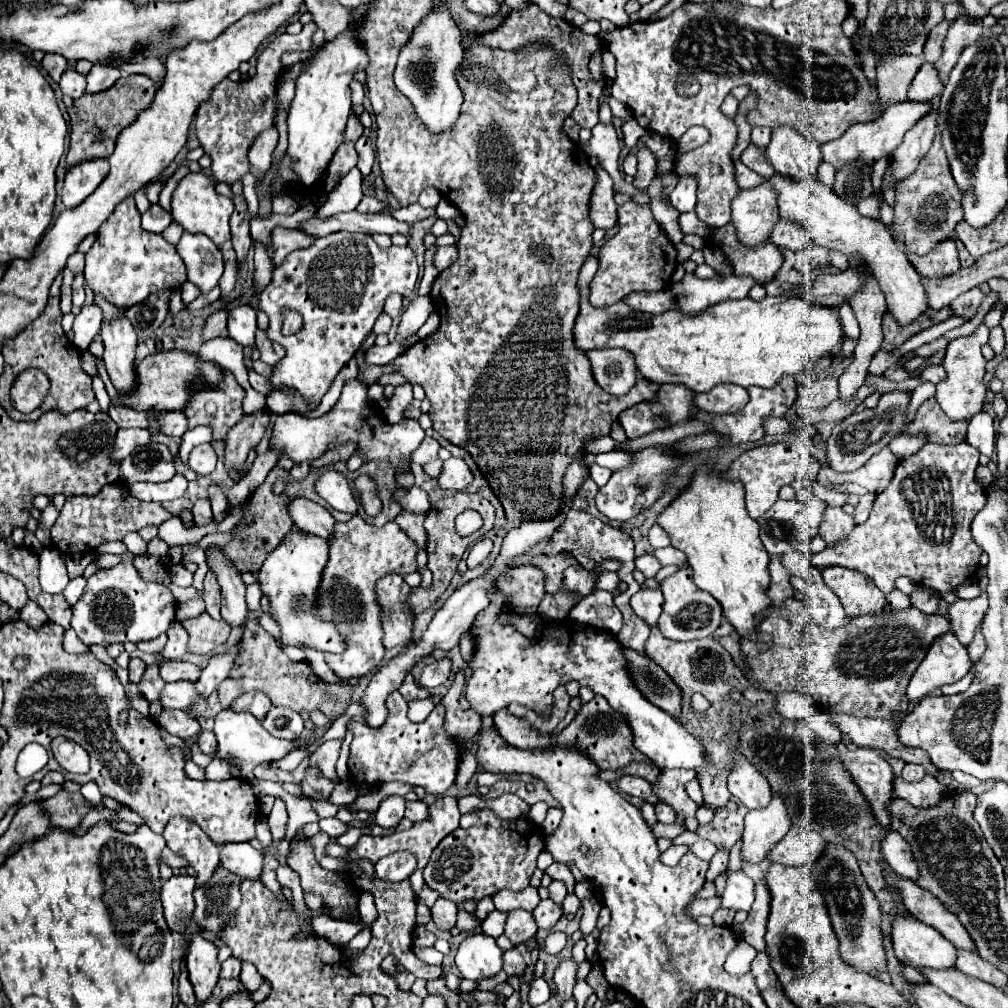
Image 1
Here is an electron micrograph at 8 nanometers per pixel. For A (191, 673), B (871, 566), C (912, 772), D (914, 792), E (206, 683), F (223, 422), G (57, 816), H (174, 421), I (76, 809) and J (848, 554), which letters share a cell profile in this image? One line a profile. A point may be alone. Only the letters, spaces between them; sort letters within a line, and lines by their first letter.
A
B J
C
D
E
F
G I
H

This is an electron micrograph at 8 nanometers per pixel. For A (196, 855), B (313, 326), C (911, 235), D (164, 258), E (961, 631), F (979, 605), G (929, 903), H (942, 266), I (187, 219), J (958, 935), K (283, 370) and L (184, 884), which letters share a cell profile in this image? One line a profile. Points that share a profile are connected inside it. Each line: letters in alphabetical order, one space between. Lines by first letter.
A
B K
C
D
E F
G J
H
I
L

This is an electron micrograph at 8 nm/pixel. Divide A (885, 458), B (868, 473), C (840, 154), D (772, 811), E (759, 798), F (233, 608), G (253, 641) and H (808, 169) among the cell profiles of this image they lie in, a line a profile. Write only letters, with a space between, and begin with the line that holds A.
A B
C
D
E
F
G
H

